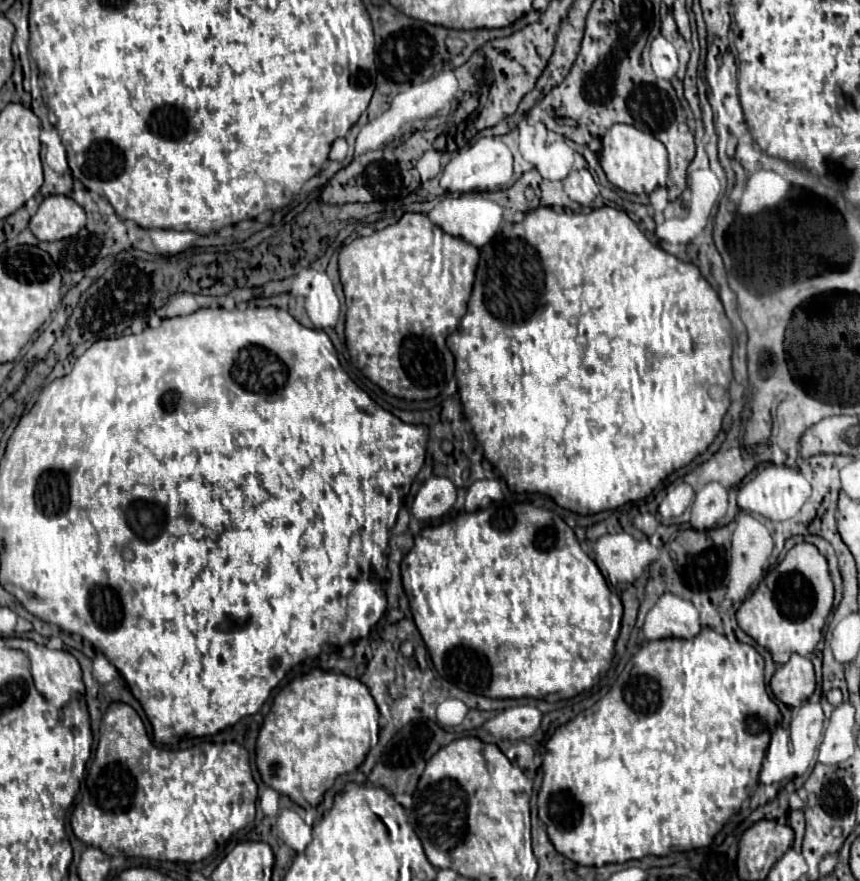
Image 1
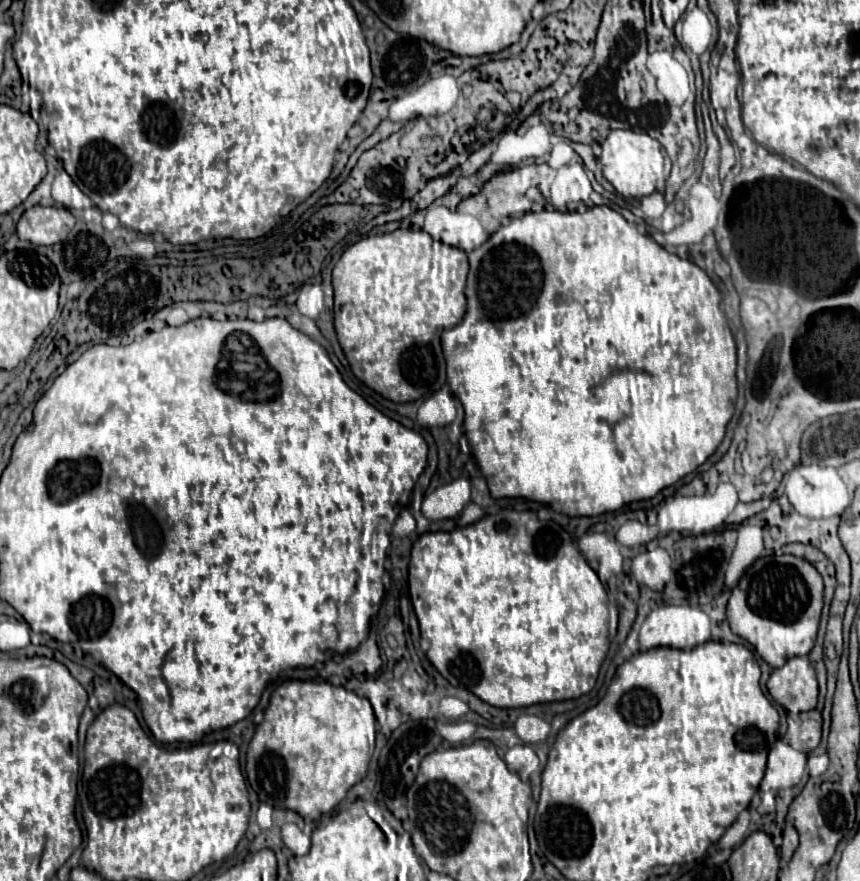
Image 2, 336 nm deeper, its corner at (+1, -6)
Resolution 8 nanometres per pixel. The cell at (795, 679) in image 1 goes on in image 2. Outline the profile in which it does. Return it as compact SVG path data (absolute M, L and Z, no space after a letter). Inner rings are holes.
M804 656L802 658L792 658L782 668L776 668L770 674L770 680L768 680L766 686L768 686L770 696L780 706L784 706L788 712L806 712L806 710L814 710L816 708L816 700L818 700L816 672L814 672L814 666Z

